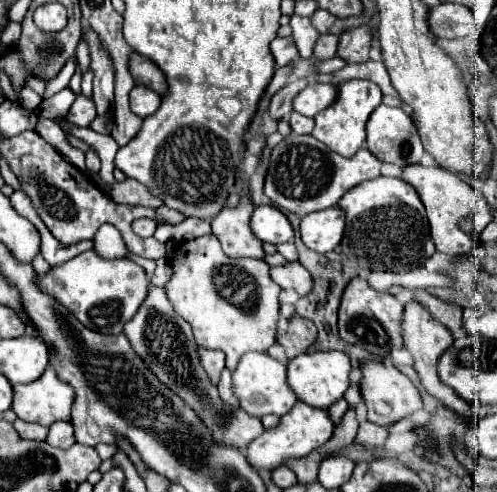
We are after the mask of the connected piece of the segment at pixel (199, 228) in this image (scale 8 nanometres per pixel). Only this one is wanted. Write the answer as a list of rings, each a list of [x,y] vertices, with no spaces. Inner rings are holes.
[[[187,217],[185,221],[181,221],[177,225],[157,225],[155,239],[159,239],[161,243],[165,243],[169,239],[175,239],[179,243],[179,241],[187,241],[187,239],[207,235],[207,233],[211,233],[209,221]]]

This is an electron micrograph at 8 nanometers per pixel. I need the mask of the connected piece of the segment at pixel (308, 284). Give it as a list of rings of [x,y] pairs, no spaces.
[[[297,261],[281,265],[281,267],[273,267],[271,269],[271,279],[281,289],[293,289],[301,297],[305,297],[309,293],[309,289],[313,289],[313,277],[309,277],[309,271]]]

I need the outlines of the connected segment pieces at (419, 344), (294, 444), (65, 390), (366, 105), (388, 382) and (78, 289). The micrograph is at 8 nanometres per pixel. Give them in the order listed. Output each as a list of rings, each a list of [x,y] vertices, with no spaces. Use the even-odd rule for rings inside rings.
[[[409,301],[405,305],[405,315],[403,315],[403,339],[405,339],[405,347],[413,353],[415,357],[415,369],[425,385],[425,389],[435,395],[439,401],[443,401],[445,405],[449,405],[451,409],[455,409],[459,415],[467,415],[473,423],[477,423],[477,417],[473,413],[473,407],[467,401],[461,401],[461,397],[457,397],[453,393],[453,389],[445,387],[437,373],[435,373],[435,363],[439,359],[439,355],[453,343],[453,335],[449,333],[449,329],[445,329],[445,325],[437,325],[437,321],[433,321],[433,317],[429,317],[429,313],[425,313],[425,309],[421,309],[421,305],[417,305],[417,301]]]
[[[299,401],[287,415],[281,417],[281,423],[275,429],[265,431],[261,437],[257,437],[247,447],[247,461],[257,471],[261,471],[261,469],[275,471],[293,459],[307,457],[311,451],[315,451],[317,447],[327,443],[331,439],[331,435],[333,435],[333,423],[327,417],[327,413],[323,409],[315,409],[315,407],[303,405]]]
[[[53,367],[27,385],[13,385],[15,415],[27,423],[51,425],[59,419],[71,419],[73,387],[55,377]]]
[[[351,79],[351,81],[341,81],[337,85],[337,99],[333,105],[317,113],[315,117],[315,129],[313,137],[325,143],[331,151],[343,155],[343,157],[353,157],[359,147],[365,143],[365,123],[369,115],[373,113],[375,107],[381,105],[381,89],[373,81],[367,79]]]
[[[367,361],[361,367],[361,395],[367,405],[367,419],[375,425],[393,425],[401,421],[403,417],[423,409],[423,399],[419,395],[419,389],[393,365],[379,363],[379,361]]]
[[[85,251],[67,263],[53,267],[49,275],[39,277],[39,285],[89,329],[117,335],[123,331],[125,321],[129,321],[145,301],[151,281],[145,269],[127,257],[101,259],[97,251]]]

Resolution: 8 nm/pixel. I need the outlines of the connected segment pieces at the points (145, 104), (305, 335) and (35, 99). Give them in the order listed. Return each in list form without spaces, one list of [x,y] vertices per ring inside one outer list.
[[[135,85],[129,93],[129,101],[131,101],[131,111],[139,117],[149,117],[151,113],[155,113],[161,105],[161,97],[157,93],[153,93],[147,87]]]
[[[293,315],[289,319],[287,331],[277,337],[277,343],[283,345],[287,351],[287,357],[293,359],[293,357],[305,353],[313,345],[315,337],[317,337],[317,327],[313,325],[313,321]]]
[[[24,87],[19,93],[19,103],[28,111],[34,110],[41,102],[41,97],[30,87]]]

